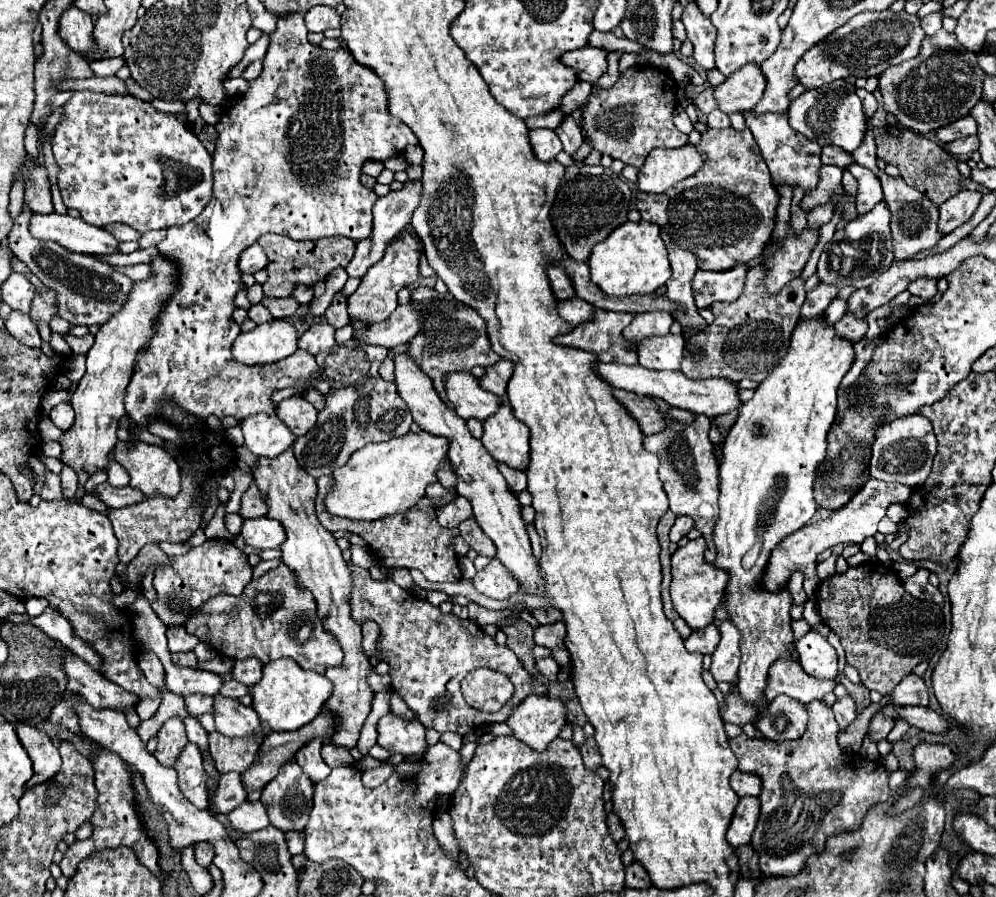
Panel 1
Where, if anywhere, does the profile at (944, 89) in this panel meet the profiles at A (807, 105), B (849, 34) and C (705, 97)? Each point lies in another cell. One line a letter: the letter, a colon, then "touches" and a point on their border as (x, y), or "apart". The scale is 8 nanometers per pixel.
A: apart
B: touches (905, 60)
C: apart

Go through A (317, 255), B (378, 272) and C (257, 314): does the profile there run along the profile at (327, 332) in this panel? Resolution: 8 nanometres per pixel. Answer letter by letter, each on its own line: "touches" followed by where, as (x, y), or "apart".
A: apart
B: apart
C: apart

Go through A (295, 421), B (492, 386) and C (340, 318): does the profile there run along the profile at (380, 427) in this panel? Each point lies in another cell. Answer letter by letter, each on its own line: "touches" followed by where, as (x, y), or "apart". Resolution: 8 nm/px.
A: touches (312, 427)
B: apart
C: apart

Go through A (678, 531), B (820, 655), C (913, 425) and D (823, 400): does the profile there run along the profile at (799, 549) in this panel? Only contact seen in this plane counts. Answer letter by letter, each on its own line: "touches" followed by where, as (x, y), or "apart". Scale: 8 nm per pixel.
A: apart
B: apart
C: touches (892, 482)
D: touches (769, 558)

